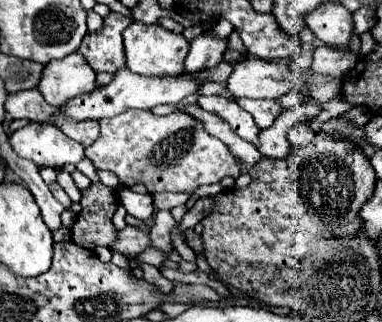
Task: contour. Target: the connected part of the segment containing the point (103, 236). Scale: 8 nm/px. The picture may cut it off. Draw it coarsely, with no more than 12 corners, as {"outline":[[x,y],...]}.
{"outline":[[103,183],[81,191],[73,243],[112,245],[117,195]]}

